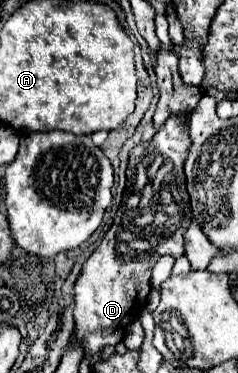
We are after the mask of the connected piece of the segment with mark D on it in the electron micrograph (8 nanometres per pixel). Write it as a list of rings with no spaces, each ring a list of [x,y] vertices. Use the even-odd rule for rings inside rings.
[[[175,115],[161,125],[161,129],[151,137],[151,141],[141,141],[135,145],[129,153],[129,165],[127,165],[127,183],[123,191],[121,205],[115,213],[113,225],[105,233],[101,245],[91,253],[91,257],[83,263],[83,269],[75,281],[75,335],[81,339],[83,351],[97,353],[105,345],[117,345],[125,329],[139,319],[147,295],[151,291],[151,271],[159,257],[171,255],[181,257],[183,251],[183,233],[193,221],[191,205],[189,205],[189,193],[187,193],[187,179],[183,175],[183,165],[187,161],[187,151],[191,149],[191,137],[189,137],[189,117],[187,115]]]

